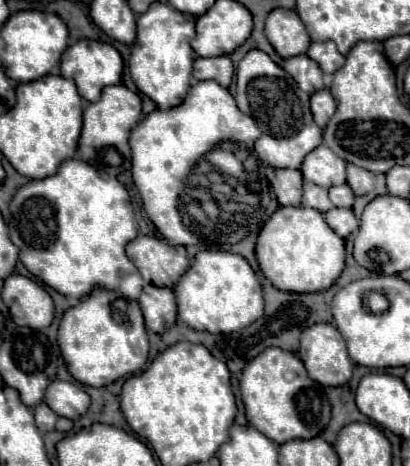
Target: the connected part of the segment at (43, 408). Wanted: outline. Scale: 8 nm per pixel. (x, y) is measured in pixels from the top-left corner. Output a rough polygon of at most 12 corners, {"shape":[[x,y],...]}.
{"shape":[[46,403],[34,407],[42,433],[52,431],[58,415]]}

